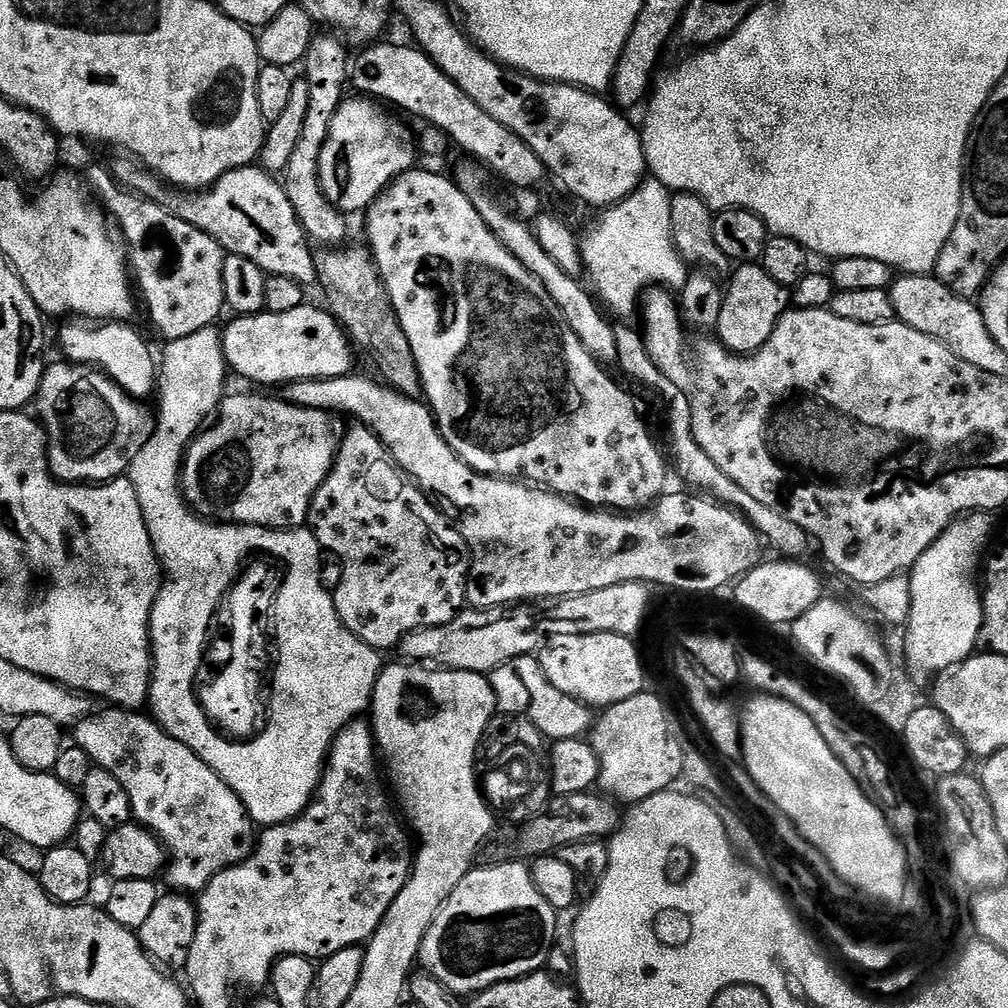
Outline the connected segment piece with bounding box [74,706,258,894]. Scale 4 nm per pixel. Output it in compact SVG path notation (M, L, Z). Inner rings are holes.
M104 706L94 715L77 722L74 732L75 747L86 750L93 765L114 774L122 790L126 790L133 821L149 828L159 838L168 855L166 876L168 872L168 884L172 887L169 889L173 893L199 894L219 872L233 868L252 855L258 843L258 832L238 794L234 794L234 790L230 790L230 786L226 786L226 782L222 782L222 778L214 774L214 770L210 770L210 766L194 754L194 750L190 750L190 746L182 746L178 738L166 734L166 730L151 715L140 710Z

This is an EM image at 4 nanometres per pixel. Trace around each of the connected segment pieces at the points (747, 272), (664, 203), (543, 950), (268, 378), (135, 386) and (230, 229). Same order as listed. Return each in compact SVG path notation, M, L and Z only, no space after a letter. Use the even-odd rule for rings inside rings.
M759 263L742 264L731 273L732 281L726 284L722 314L718 314L718 322L714 329L721 344L737 356L747 356L758 351L774 334L774 326L784 317L790 308L789 289L778 286L770 274L760 267Z
M646 178L622 202L603 209L599 213L600 221L588 233L583 233L580 253L587 283L590 285L591 291L598 297L599 303L613 317L635 317L638 312L638 301L650 288L659 286L669 290L679 290L686 286L690 268L678 254L678 250L674 246L674 234L670 230L672 197L673 193L669 192L667 186L662 182L658 182L655 178Z
M527 863L480 867L458 882L420 947L419 967L461 998L541 971L557 943L558 913L538 894Z
M305 302L300 308L285 312L258 312L254 316L236 316L223 329L224 358L233 373L245 376L256 384L280 384L287 386L297 380L329 380L339 376L349 375L352 368L352 350L349 335L332 314L323 307L311 308L311 303Z
M68 322L60 332L60 346L65 356L73 363L82 363L102 369L120 388L133 394L148 392L151 388L155 389L158 384L158 360L152 357L152 352L148 349L148 344L135 332L128 328L124 322L100 322L93 326L88 322Z
M120 159L124 160L111 165L110 171L129 192L161 204L182 222L210 234L227 255L250 258L268 276L294 278L305 286L317 283L313 245L290 206L290 198L286 198L283 183L263 167L230 170L207 190L173 190L135 159Z

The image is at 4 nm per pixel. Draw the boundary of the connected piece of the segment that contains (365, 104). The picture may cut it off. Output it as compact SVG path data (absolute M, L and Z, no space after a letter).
M348 98L338 106L338 114L334 114L334 122L330 122L330 134L326 138L324 148L321 151L320 184L324 188L324 194L329 202L345 214L360 211L360 213L363 213L371 208L372 201L377 200L381 192L396 177L404 172L413 171L415 164L412 163L415 162L416 156L418 157L418 148L414 143L414 136L408 133L407 126L399 124L391 116L393 113L381 107L375 99L364 99L368 100L352 100L352 98Z

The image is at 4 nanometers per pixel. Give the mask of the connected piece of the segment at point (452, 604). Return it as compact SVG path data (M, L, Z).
M356 422L351 426L353 428L345 436L342 436L339 441L336 450L336 461L332 463L332 469L326 478L326 482L322 482L322 486L316 491L316 497L312 500L312 508L308 512L308 524L311 531L315 532L316 540L321 549L325 553L333 552L337 556L333 557L341 567L340 584L334 589L334 599L340 620L358 639L366 642L372 648L377 650L395 649L411 632L417 632L419 628L442 626L453 620L459 612L465 611L470 553L468 543L464 541L464 536L459 527L453 526L449 517L425 493L416 487L415 480L397 466L396 459L386 450L383 442L369 428L365 428L363 424Z

